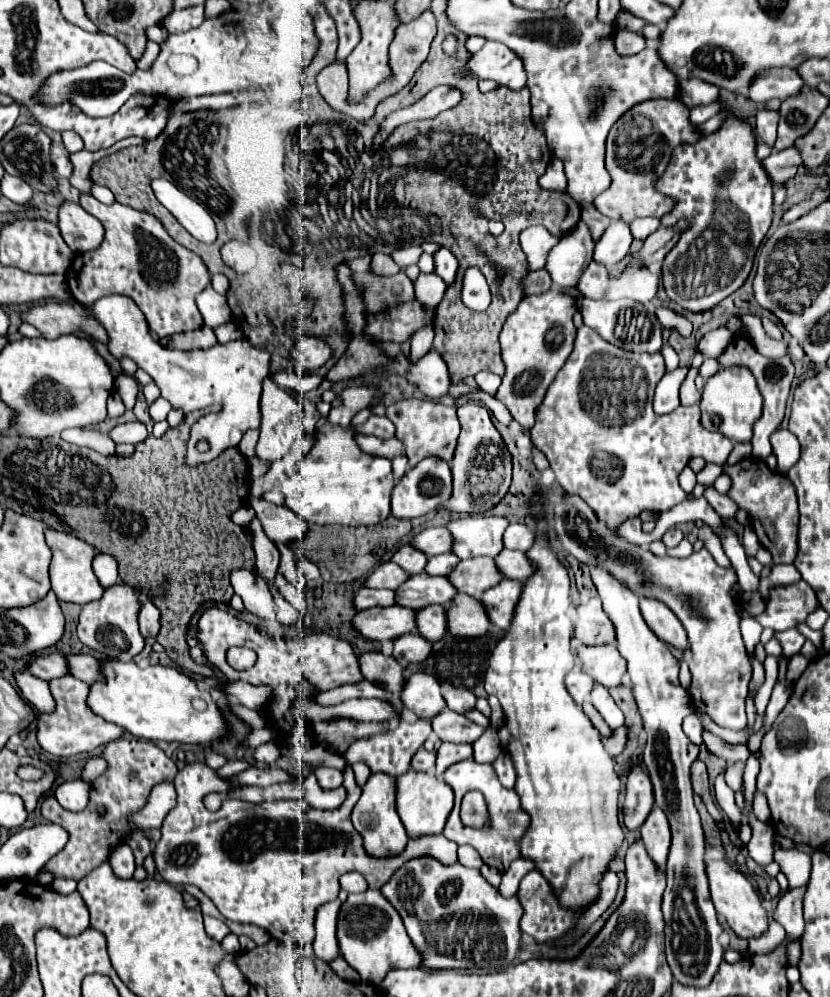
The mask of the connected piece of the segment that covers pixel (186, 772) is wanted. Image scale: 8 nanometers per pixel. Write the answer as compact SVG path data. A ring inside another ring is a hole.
M417 718L415 722L401 720L395 730L353 742L343 754L349 762L343 780L349 796L337 810L317 810L305 800L263 804L225 800L217 812L209 812L203 806L203 796L209 792L227 792L233 786L203 762L185 764L175 776L177 806L165 816L161 840L153 850L155 868L169 884L197 886L231 922L261 926L275 940L287 940L287 934L295 940L311 940L315 910L319 904L337 898L341 874L357 870L365 876L369 888L381 888L409 858L429 854L445 864L457 862L457 844L443 834L409 840L399 856L371 858L351 824L351 810L361 796L361 788L355 786L350 766L364 762L372 773L401 776L429 734L429 720Z

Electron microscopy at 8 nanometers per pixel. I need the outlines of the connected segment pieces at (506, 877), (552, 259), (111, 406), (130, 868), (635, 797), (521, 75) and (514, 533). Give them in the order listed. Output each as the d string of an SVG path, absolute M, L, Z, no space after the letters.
M517 858L515 862L511 862L509 870L503 874L503 882L499 886L499 892L507 898L507 896L515 896L517 890L519 890L519 882L523 880L523 876L527 872L531 872L535 868L533 862L529 860L523 860L523 858Z
M579 222L571 232L563 234L559 244L551 248L545 270L557 288L575 286L581 272L593 260L595 240L585 222Z
M113 392L113 394L109 396L109 400L107 400L107 410L109 410L109 416L113 416L113 418L117 418L117 416L121 416L121 414L125 412L125 406L123 406L123 402L121 402L119 392Z
M127 844L117 846L111 856L109 856L109 864L113 868L113 874L117 874L117 878L121 880L129 880L135 872L135 860L133 860L133 852Z
M635 762L629 768L625 782L625 802L623 802L623 822L625 828L635 832L647 820L653 810L653 786L649 774L645 774L643 762Z
M485 42L485 46L467 60L463 76L469 72L473 72L477 80L493 80L511 90L521 90L527 82L523 62L501 42Z
M509 524L505 534L503 534L503 546L511 548L511 550L521 550L527 552L533 544L533 530L525 524Z

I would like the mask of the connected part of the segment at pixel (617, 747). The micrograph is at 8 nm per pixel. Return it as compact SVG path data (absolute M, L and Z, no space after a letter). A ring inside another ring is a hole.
M617 728L615 730L615 734L611 736L611 738L603 738L603 744L605 744L605 748L607 748L607 752L615 758L617 754L621 754L623 752L623 748L625 748L625 728Z

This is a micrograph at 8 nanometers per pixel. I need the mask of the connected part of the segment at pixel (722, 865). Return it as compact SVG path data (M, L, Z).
M709 860L707 862L707 876L709 876L709 886L711 886L711 898L715 904L715 910L721 912L729 924L729 928L739 936L739 938L759 938L767 932L769 928L769 914L761 906L759 892L751 884L751 880L735 870L731 864L725 860Z

